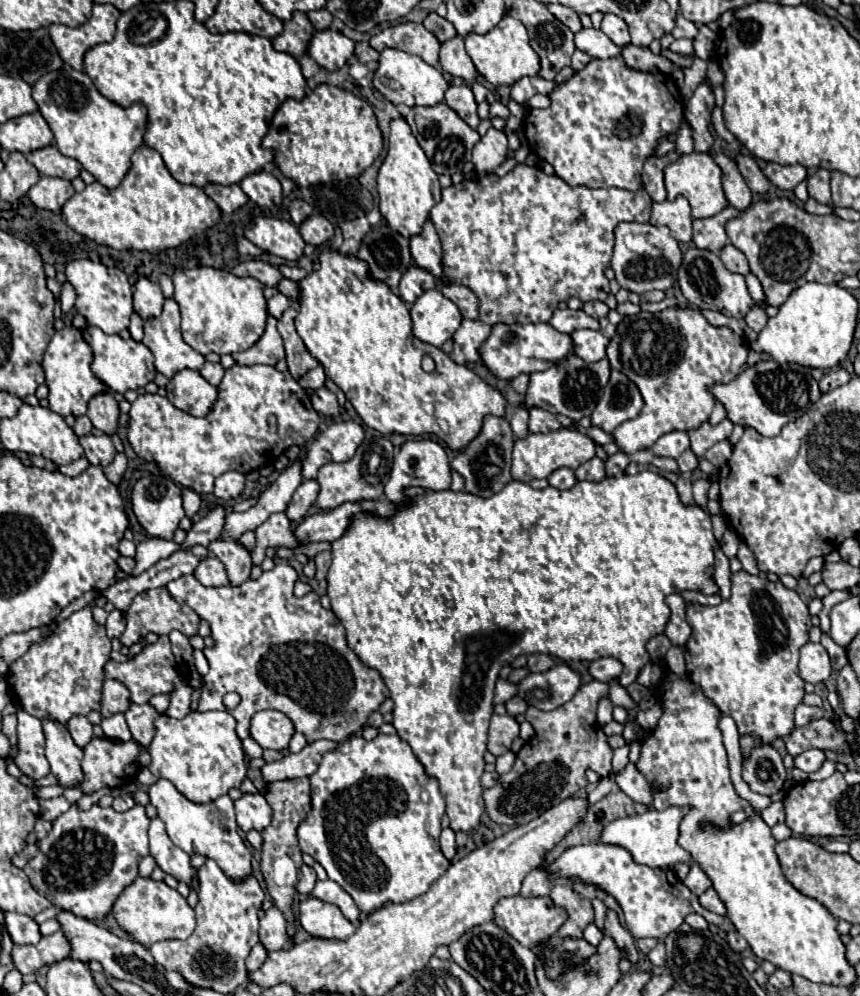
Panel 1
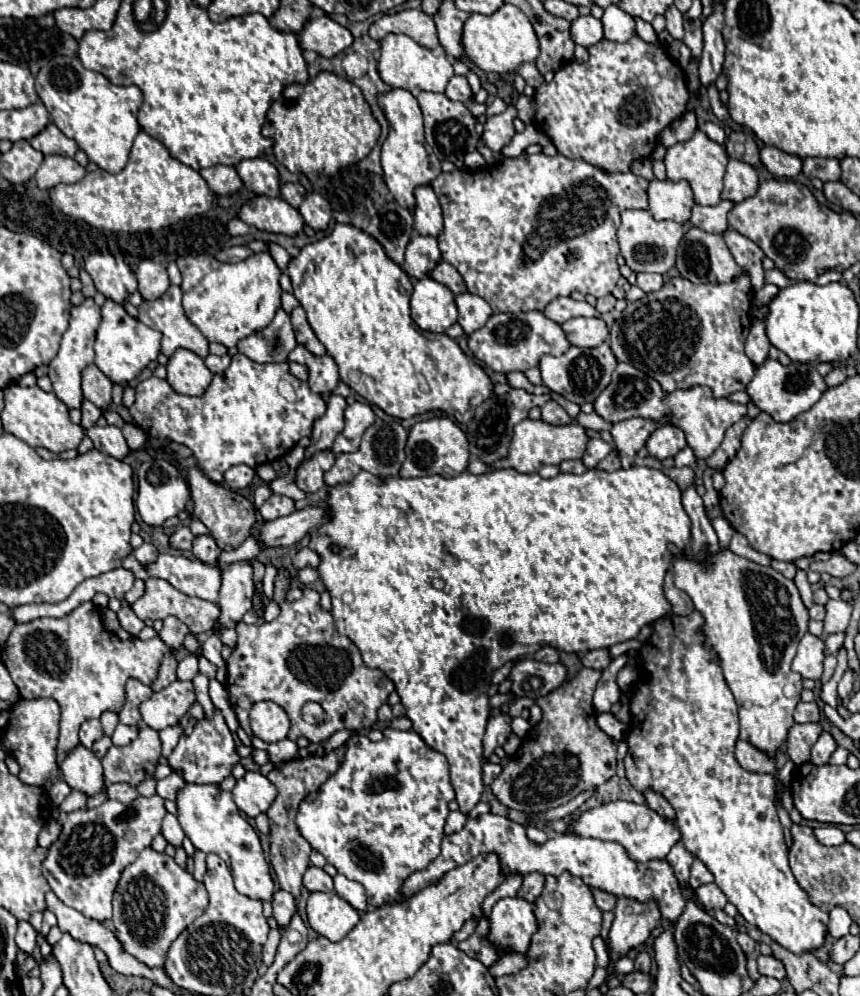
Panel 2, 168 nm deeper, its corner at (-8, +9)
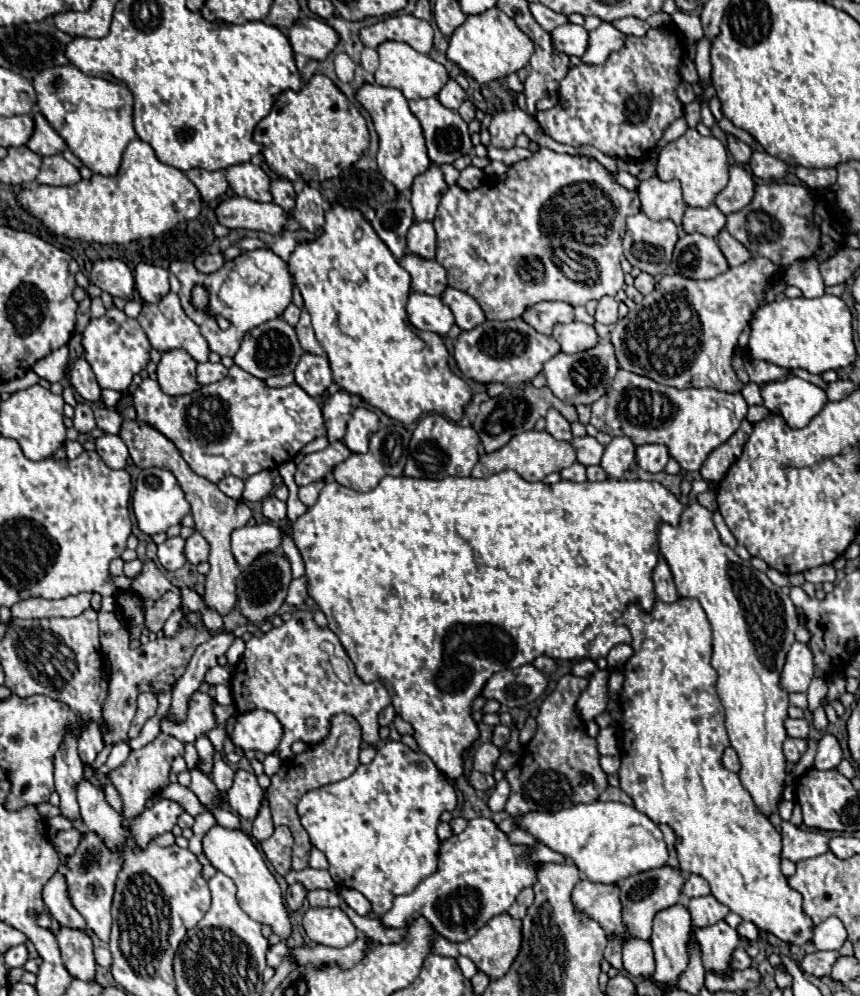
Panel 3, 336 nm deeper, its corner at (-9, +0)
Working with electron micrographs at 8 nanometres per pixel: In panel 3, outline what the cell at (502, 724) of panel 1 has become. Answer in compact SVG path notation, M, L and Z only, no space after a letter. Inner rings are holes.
M488 742L488 744L480 744L480 748L474 752L472 756L472 764L474 764L474 770L478 772L484 772L484 774L492 774L494 768L496 768L496 760L500 756L500 750Z

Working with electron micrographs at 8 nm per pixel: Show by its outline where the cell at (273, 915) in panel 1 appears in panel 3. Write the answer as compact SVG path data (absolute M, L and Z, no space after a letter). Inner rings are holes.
M292 884L288 886L288 892L286 892L286 902L288 902L288 908L290 910L298 910L302 906L306 898L306 888L302 884Z

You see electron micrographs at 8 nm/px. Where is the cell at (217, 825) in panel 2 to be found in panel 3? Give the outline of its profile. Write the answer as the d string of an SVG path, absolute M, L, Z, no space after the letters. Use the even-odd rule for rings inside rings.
M216 824L204 836L204 854L208 856L208 860L212 862L212 866L216 870L220 870L222 874L226 874L226 876L230 876L234 880L234 884L238 886L236 898L238 898L240 908L252 920L270 926L272 932L276 936L280 936L282 942L286 942L290 938L290 932L292 932L290 916L288 916L288 910L284 906L280 886L278 886L276 878L272 876L272 872L268 870L266 860L262 858L260 850L252 842L252 838L246 832L242 832L242 830L226 830L226 828Z

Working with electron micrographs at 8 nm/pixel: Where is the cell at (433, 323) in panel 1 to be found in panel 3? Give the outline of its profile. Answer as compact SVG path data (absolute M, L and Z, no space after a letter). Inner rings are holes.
M410 292L406 312L408 312L408 320L418 330L430 330L440 336L444 336L454 324L454 316L450 308L438 296Z

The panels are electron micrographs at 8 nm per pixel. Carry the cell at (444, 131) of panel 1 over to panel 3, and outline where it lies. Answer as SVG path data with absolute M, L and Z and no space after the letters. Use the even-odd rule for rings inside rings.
M436 96L410 100L408 104L410 104L412 114L422 124L428 156L432 158L432 162L436 162L436 164L452 164L456 158L472 154L472 142L470 142L470 134L468 134L468 124L460 118L460 114L456 110L450 110L450 108L442 106Z

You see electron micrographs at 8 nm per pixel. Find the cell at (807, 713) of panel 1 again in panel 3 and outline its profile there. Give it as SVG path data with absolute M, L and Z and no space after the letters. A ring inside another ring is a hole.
M788 718L788 720L784 722L784 728L786 728L788 736L792 736L792 738L806 738L808 732L810 732L808 722L806 722L804 718L800 718L800 720L792 720L792 718Z

